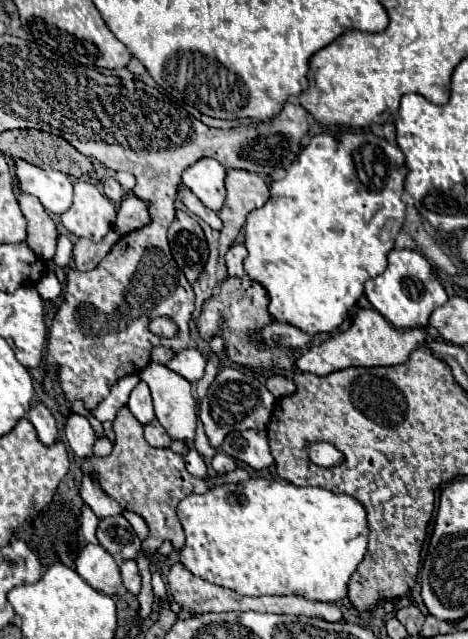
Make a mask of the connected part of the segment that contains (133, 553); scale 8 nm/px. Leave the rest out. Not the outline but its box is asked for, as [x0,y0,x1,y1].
[96,514,140,564]

